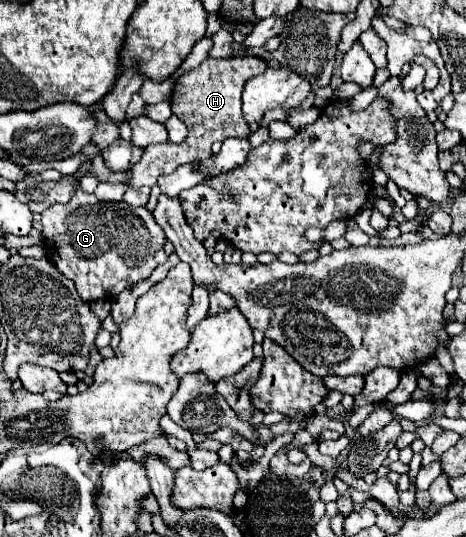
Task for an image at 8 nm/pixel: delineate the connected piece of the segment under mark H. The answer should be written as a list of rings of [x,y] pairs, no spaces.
[[[255,56],[223,58],[223,60],[207,58],[205,62],[199,64],[199,68],[183,74],[173,88],[171,108],[173,108],[173,114],[181,122],[185,122],[189,134],[181,144],[165,142],[165,144],[151,144],[149,148],[145,148],[141,162],[137,162],[131,168],[133,178],[129,182],[129,188],[135,188],[135,190],[141,186],[153,188],[159,176],[173,172],[177,166],[209,158],[213,154],[211,152],[213,142],[249,136],[251,130],[241,114],[241,92],[243,92],[245,82],[253,76],[263,74],[265,68],[267,68],[265,60],[255,58]]]

